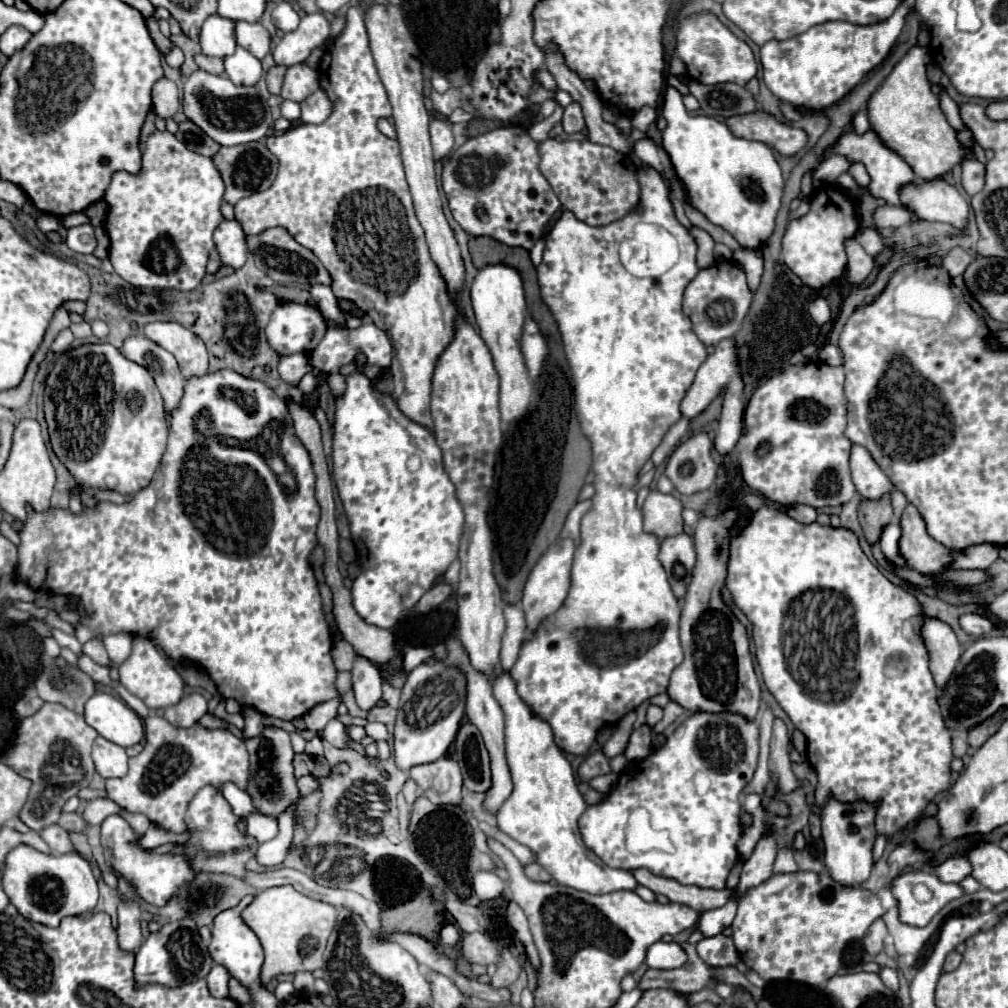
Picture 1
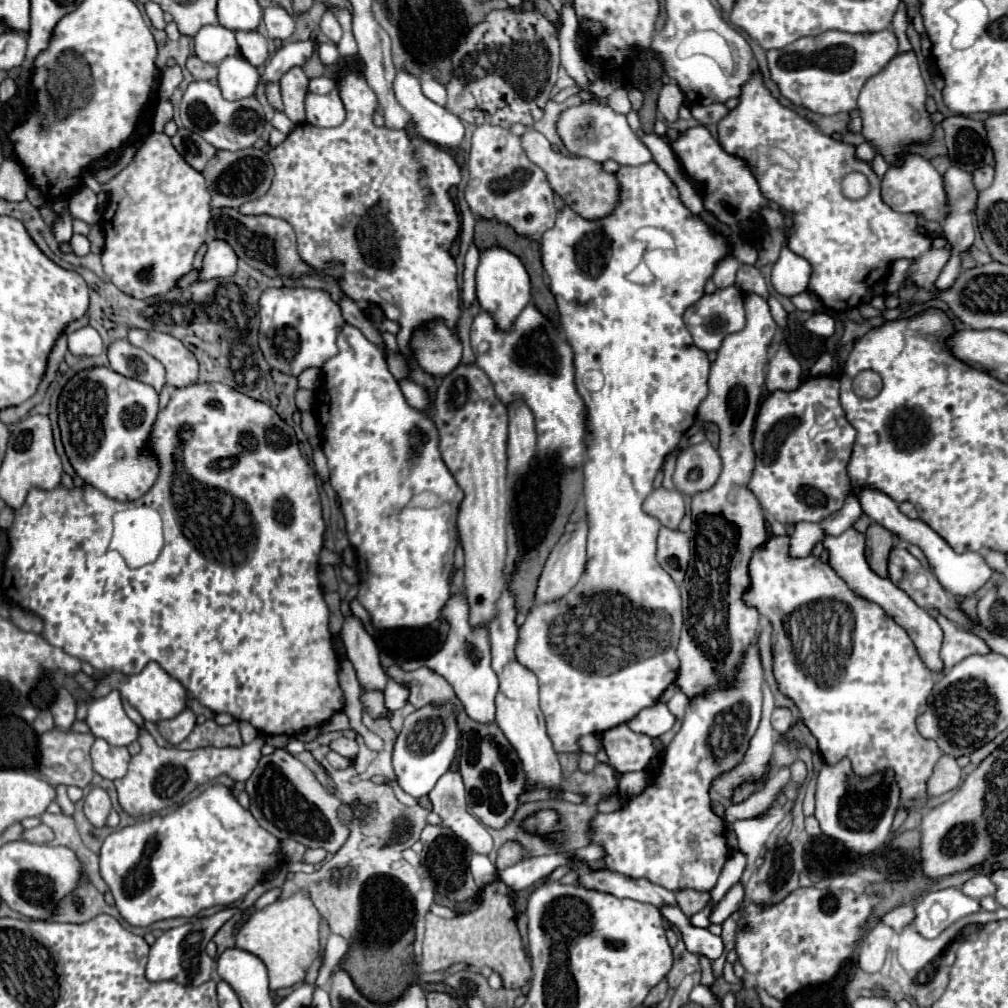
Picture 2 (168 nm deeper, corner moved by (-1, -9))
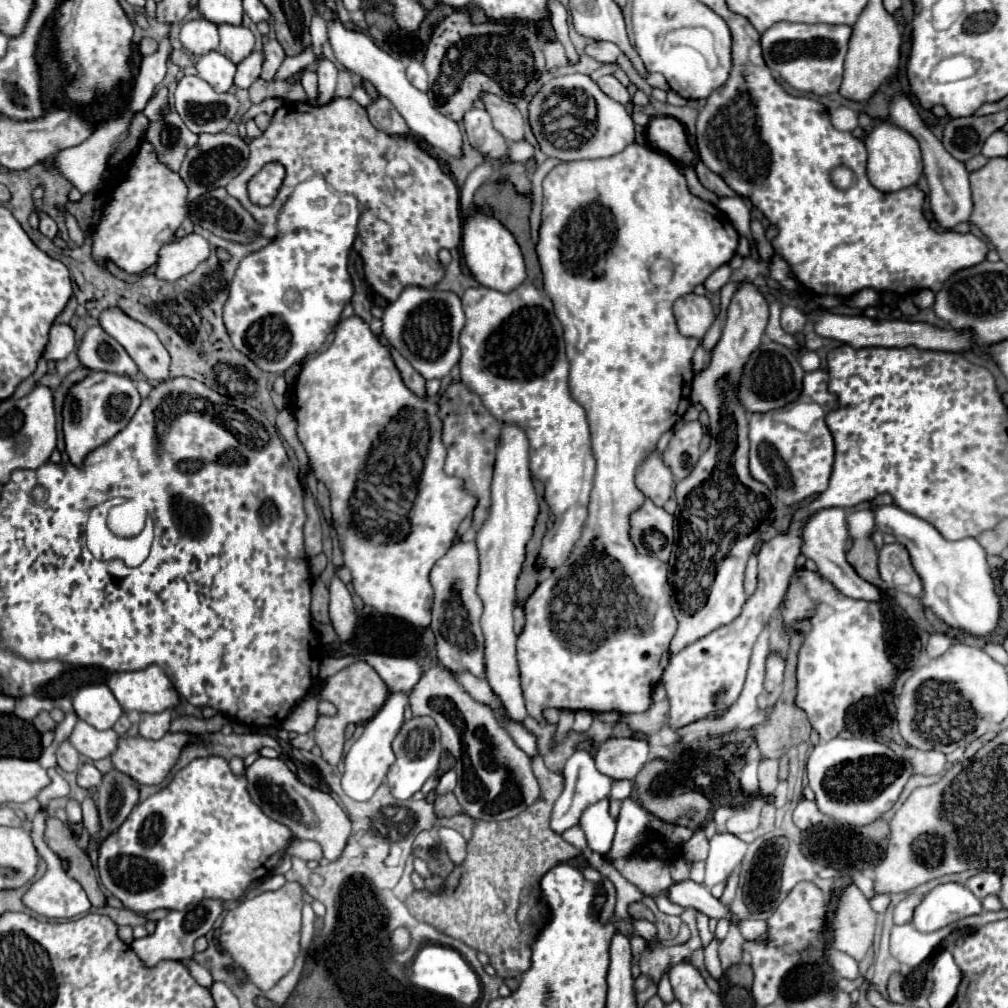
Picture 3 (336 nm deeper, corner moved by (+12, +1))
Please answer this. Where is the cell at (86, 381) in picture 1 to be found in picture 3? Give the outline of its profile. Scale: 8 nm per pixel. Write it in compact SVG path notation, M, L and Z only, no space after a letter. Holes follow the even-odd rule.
M90 372L84 380L76 382L64 400L62 406L62 432L66 442L66 454L74 466L82 466L86 456L98 446L114 438L140 406L140 394L134 380L128 376L118 376L110 372Z

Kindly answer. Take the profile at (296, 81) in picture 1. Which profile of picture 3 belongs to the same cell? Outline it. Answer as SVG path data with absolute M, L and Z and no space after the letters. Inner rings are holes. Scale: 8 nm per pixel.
M266 40L262 50L264 50L264 56L266 58L264 58L264 68L262 68L260 78L272 82L274 76L276 76L276 72L278 72L278 68L280 68L280 64L284 62L286 54L284 54L282 46L278 44L278 40Z

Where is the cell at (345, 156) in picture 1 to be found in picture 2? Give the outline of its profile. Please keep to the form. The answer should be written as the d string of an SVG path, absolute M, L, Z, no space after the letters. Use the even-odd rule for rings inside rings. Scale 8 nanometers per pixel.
M347 68L341 72L339 92L347 110L345 122L335 128L295 126L279 146L267 152L275 168L271 188L261 198L245 202L241 212L253 216L267 214L287 220L297 234L297 252L309 266L341 278L343 292L351 300L379 302L385 316L401 324L397 342L399 352L409 356L409 364L413 368L411 380L427 386L433 392L437 380L429 374L423 374L423 370L415 366L415 360L407 350L407 338L411 338L411 330L415 330L415 326L429 322L431 318L443 318L447 326L455 326L461 314L457 266L449 252L461 228L449 188L461 182L461 170L447 150L427 140L413 144L405 130L387 130L375 126L373 112L377 110L379 102L357 68Z

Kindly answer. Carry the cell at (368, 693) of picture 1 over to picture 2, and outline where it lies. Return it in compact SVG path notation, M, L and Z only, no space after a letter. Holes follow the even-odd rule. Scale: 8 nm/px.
M347 616L343 622L341 638L347 650L347 658L357 670L361 688L365 690L383 690L387 684L387 674L381 668L379 648L373 636L365 630L363 622L357 616Z

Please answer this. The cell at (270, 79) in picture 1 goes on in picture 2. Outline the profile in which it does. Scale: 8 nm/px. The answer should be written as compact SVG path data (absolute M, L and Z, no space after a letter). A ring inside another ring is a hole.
M267 84L265 86L265 94L267 94L267 102L271 104L271 108L275 110L283 110L283 102L281 102L281 92L279 92L279 84Z

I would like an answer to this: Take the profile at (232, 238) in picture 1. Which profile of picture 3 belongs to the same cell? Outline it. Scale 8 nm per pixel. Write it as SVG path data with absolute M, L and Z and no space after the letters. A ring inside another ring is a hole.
M188 234L174 244L166 244L160 250L160 260L156 266L156 276L174 282L190 274L198 264L210 256L210 244L200 234Z

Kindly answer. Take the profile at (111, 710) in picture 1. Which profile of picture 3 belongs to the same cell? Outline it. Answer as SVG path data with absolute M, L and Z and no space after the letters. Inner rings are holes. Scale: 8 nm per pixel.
M91 683L79 688L73 697L74 712L80 720L86 720L98 730L112 728L122 716L122 708L106 683Z

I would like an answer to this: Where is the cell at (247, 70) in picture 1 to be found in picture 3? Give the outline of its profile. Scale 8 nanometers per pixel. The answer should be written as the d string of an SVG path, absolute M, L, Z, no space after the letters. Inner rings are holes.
M208 52L198 58L196 62L198 76L206 80L216 92L228 92L230 86L234 84L234 74L236 74L236 64L222 56L220 52Z

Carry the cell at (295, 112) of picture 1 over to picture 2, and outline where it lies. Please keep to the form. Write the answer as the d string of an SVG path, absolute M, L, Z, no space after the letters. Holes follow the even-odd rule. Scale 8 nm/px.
M275 112L275 116L271 118L271 126L281 130L281 132L285 132L285 134L289 134L295 128L295 124L283 112Z

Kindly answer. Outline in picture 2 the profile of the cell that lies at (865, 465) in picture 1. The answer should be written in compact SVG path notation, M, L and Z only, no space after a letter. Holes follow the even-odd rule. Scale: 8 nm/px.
M865 488L859 498L861 498L863 512L865 512L873 522L881 524L883 528L887 528L889 532L893 532L893 534L899 536L901 540L907 540L907 542L911 542L911 544L917 544L917 546L923 550L923 554L925 554L925 558L927 558L927 562L929 562L929 568L931 568L933 574L937 576L939 584L941 584L951 596L965 596L965 598L969 598L969 596L977 594L977 590L983 588L983 586L989 582L989 578L993 576L993 570L987 566L985 558L983 558L979 552L961 552L961 554L957 554L957 552L955 552L935 530L931 530L925 522L921 522L921 520L911 520L911 518L907 518L905 514L901 514L897 502L891 500L887 494L883 494L883 492L879 492L879 490Z

